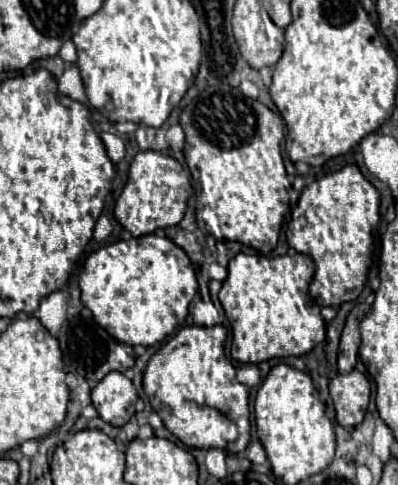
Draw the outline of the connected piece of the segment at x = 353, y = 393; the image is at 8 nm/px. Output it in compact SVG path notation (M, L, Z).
M353 369L351 373L339 373L329 383L329 393L337 411L337 423L343 427L353 427L363 421L365 409L369 405L371 383L369 379Z

